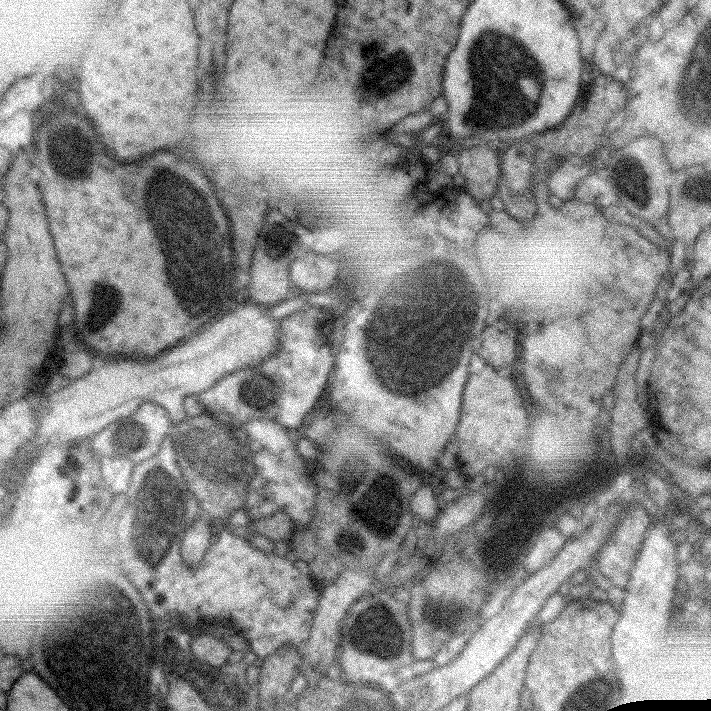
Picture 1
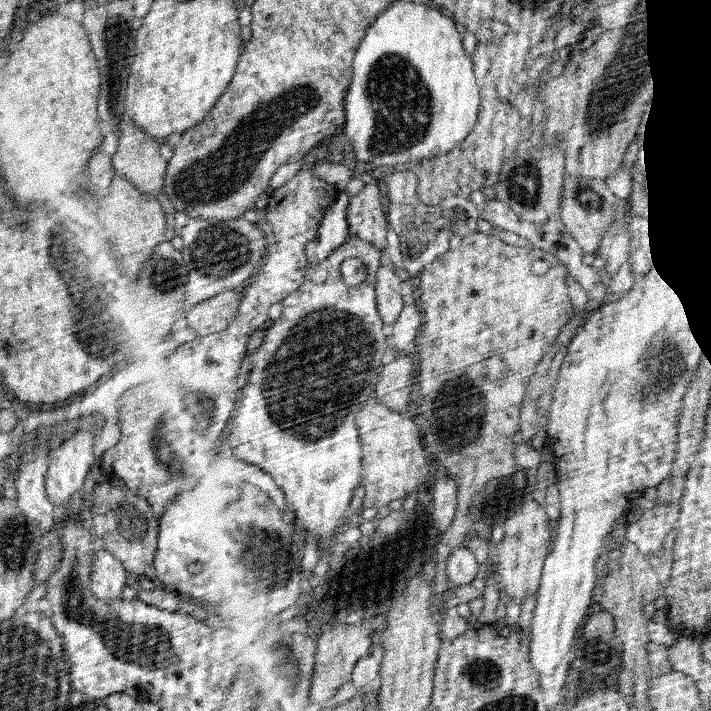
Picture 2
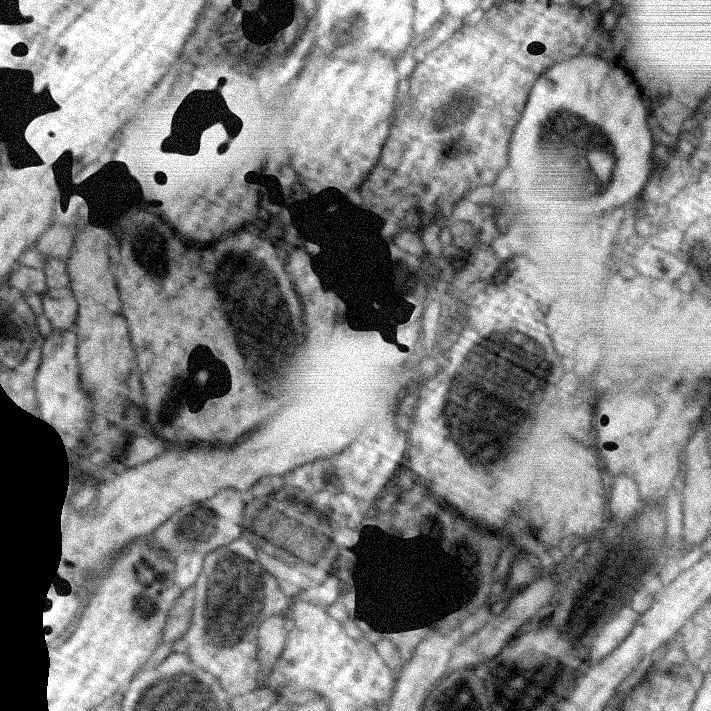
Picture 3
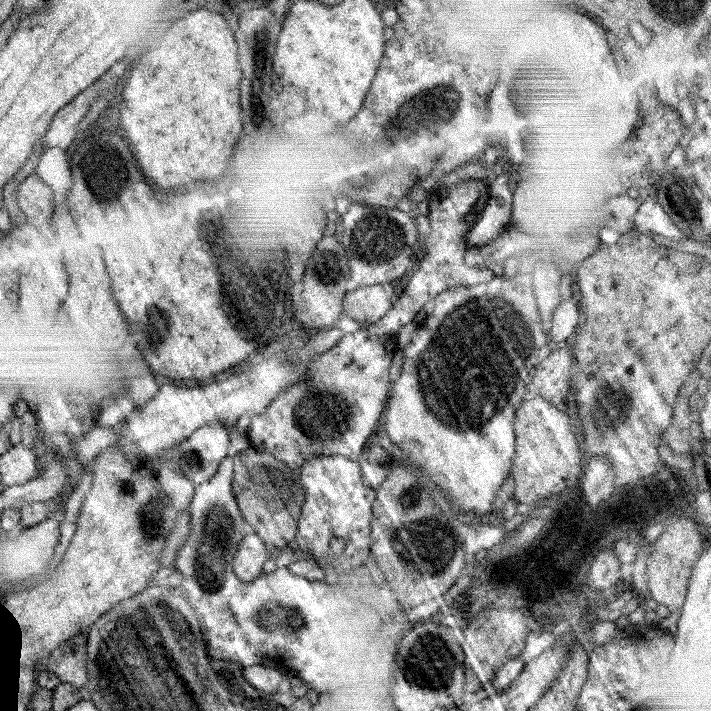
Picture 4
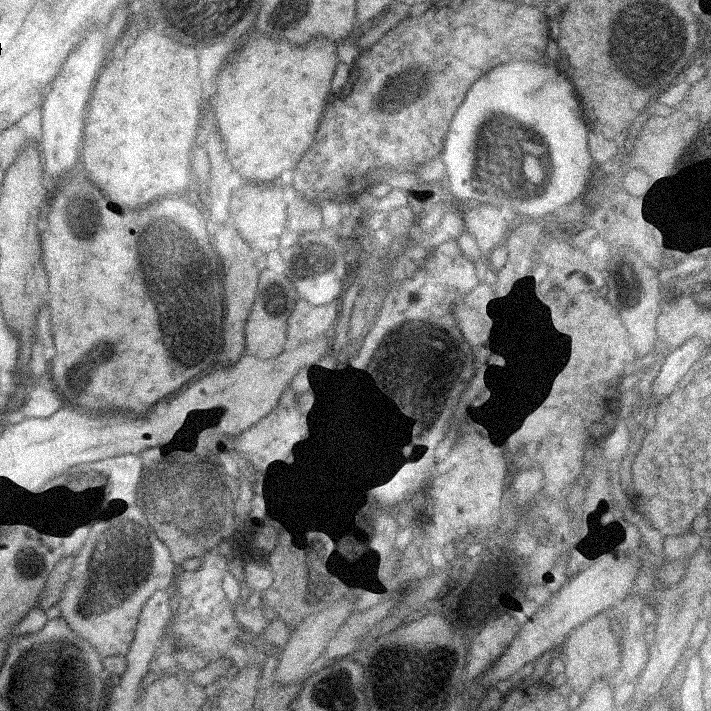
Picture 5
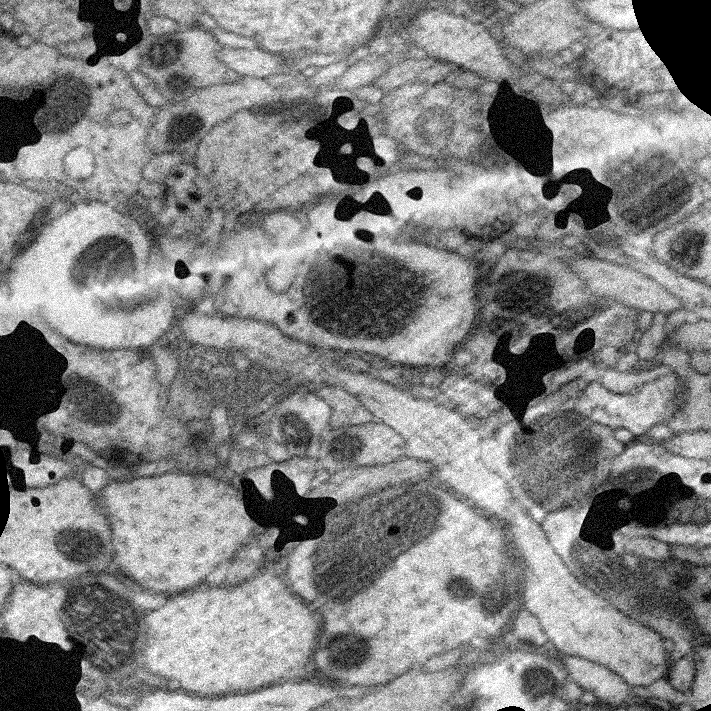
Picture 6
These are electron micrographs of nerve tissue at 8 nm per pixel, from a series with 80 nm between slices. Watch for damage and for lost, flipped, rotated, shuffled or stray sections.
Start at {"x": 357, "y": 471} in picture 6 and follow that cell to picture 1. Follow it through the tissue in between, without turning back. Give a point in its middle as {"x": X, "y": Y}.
{"x": 247, "y": 205}

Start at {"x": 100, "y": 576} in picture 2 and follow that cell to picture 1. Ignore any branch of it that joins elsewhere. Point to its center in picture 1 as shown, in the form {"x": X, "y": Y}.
{"x": 198, "y": 539}

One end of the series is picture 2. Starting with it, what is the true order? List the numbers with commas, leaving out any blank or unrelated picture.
2, 4, 1, 3, 5, 6

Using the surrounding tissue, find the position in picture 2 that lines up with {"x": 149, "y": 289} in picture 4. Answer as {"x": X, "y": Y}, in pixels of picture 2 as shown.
{"x": 0, "y": 321}

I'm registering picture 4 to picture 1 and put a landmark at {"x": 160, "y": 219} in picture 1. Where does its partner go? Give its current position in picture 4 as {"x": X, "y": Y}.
{"x": 215, "y": 246}

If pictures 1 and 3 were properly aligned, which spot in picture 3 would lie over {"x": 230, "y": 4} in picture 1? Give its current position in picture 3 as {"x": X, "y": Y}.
{"x": 296, "y": 85}

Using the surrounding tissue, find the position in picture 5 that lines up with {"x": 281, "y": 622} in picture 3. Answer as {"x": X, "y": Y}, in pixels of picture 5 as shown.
{"x": 169, "y": 591}

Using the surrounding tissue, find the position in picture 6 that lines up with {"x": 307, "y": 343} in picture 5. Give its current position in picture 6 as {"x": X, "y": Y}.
{"x": 374, "y": 403}

